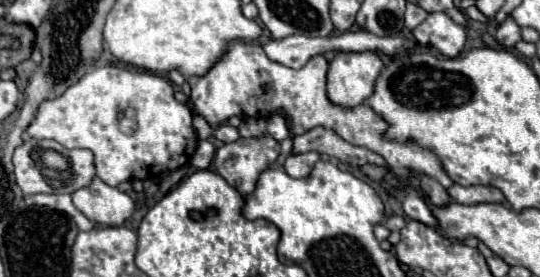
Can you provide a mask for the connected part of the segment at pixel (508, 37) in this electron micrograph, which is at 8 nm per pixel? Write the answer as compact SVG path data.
M507 17L505 23L497 27L495 39L505 47L515 47L515 43L521 41L521 29L519 29L519 25L513 21L512 17Z

